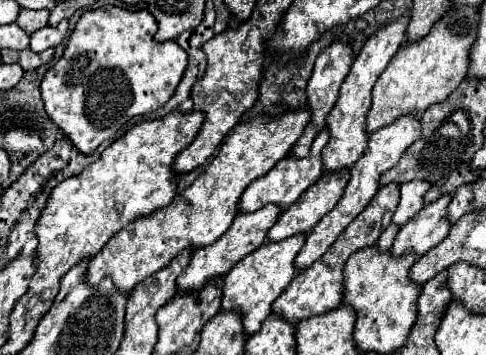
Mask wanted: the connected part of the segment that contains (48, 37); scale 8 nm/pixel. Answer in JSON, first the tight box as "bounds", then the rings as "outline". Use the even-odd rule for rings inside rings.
{"bounds":[31,21,67,53],"outline":[[[61,21],[57,27],[45,27],[45,29],[39,29],[37,33],[31,35],[31,51],[33,53],[41,53],[49,47],[57,47],[63,37],[67,35],[67,21]]]}

